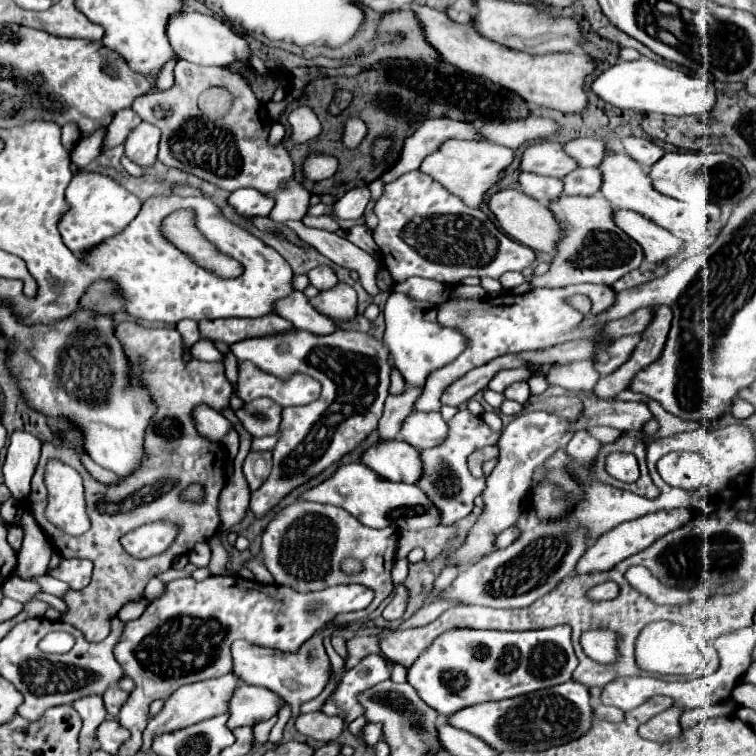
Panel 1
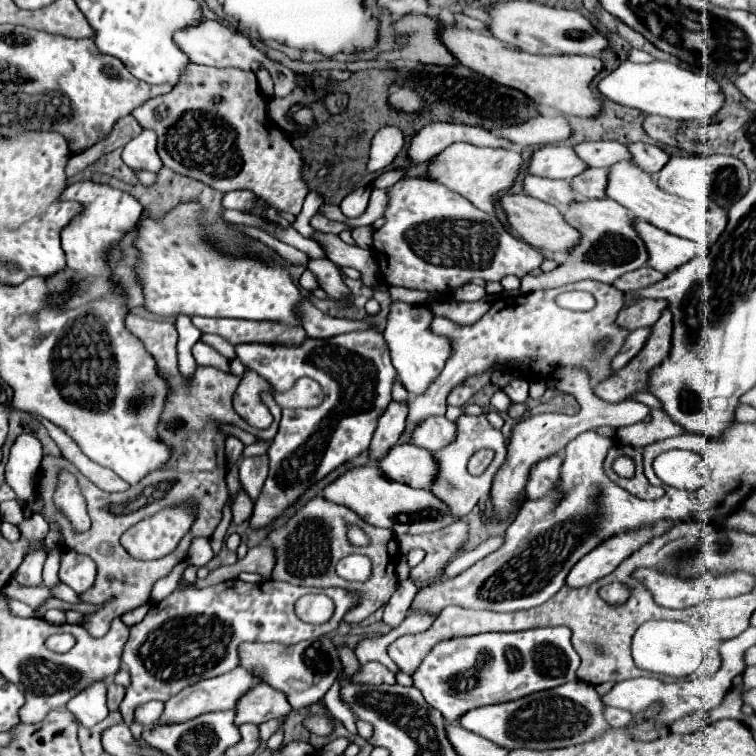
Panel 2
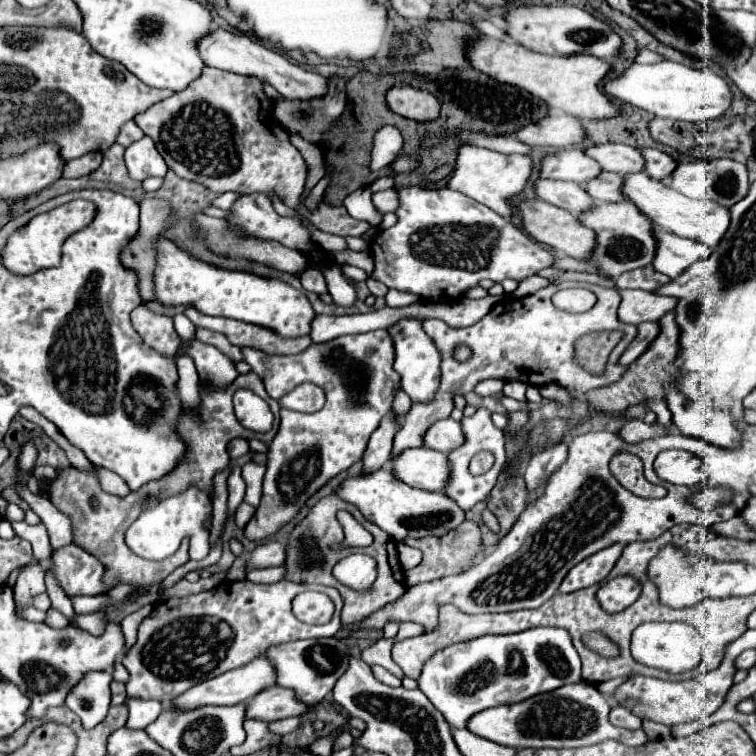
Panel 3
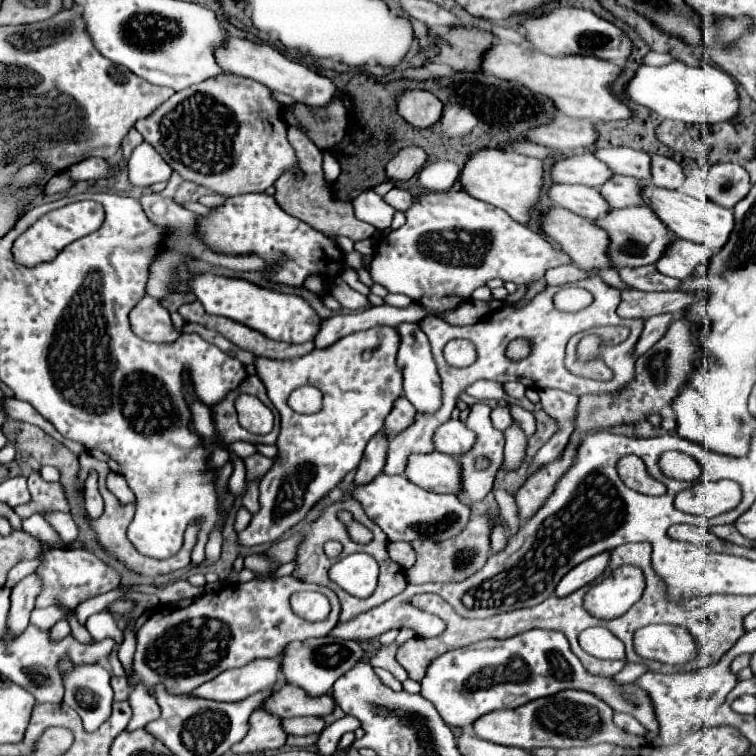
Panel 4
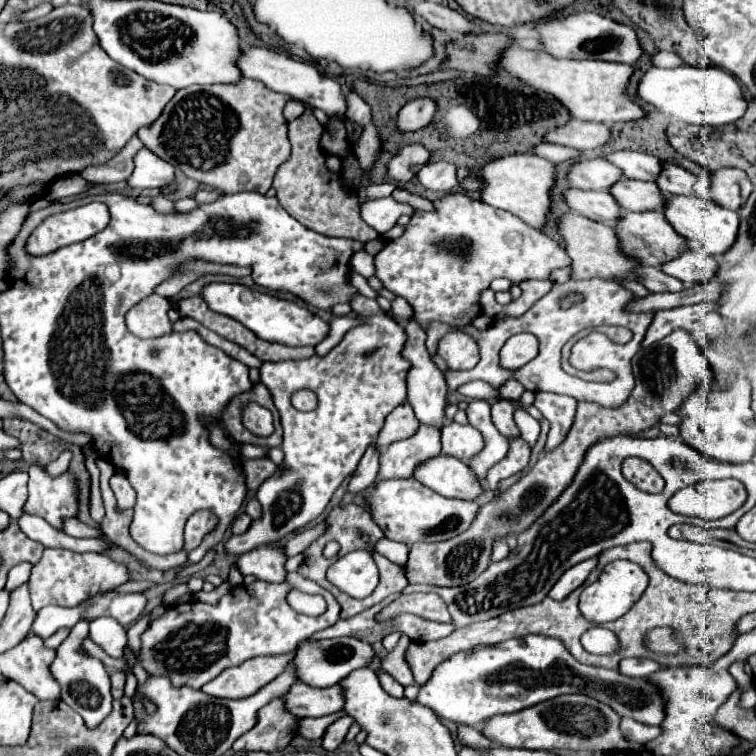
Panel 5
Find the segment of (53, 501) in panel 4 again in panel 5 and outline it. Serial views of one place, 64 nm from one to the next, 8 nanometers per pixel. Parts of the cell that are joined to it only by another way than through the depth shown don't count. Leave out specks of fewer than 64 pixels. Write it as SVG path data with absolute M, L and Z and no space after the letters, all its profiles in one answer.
M32 466L28 474L28 500L24 504L24 514L42 516L54 528L62 528L62 520L76 516L78 512L74 478L68 472L50 478L40 466Z

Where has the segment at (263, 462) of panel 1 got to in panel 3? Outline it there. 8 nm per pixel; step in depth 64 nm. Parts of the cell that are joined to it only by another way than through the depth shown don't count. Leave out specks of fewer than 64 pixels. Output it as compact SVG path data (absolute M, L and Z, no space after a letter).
M246 462L246 464L242 466L242 478L244 478L244 482L246 482L244 502L252 504L254 508L258 506L260 496L262 496L264 472L266 472L266 466L264 466L264 464L258 464L258 462Z

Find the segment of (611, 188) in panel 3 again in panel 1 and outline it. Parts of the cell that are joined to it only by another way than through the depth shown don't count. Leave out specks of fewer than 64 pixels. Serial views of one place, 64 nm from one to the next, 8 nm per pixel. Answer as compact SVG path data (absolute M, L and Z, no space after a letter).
M576 168L570 174L562 178L564 194L580 194L580 196L592 196L600 190L602 176L596 168Z

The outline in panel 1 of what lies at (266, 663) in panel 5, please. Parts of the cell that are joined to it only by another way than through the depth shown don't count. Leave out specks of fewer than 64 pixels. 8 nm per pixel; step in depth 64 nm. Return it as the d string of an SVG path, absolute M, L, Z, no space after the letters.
M220 676L216 680L204 680L204 682L196 682L196 684L186 684L182 688L178 688L164 704L164 708L150 718L146 730L144 730L144 742L142 742L142 752L150 750L152 746L152 740L154 736L160 736L160 734L166 734L166 732L176 732L176 730L182 730L186 726L192 726L192 724L198 724L202 720L208 720L208 718L214 718L214 716L220 716L226 712L228 708L228 700L234 692L234 688L238 686L240 682L236 682L236 676Z

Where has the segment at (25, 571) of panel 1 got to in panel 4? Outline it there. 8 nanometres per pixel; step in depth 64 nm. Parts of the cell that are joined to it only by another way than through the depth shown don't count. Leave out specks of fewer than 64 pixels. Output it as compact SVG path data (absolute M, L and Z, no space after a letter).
M32 572L30 576L22 578L14 588L12 588L12 608L10 608L10 616L8 616L8 626L12 634L20 634L26 626L28 626L28 618L30 612L34 608L34 600L42 590L40 584L40 576L36 572Z

